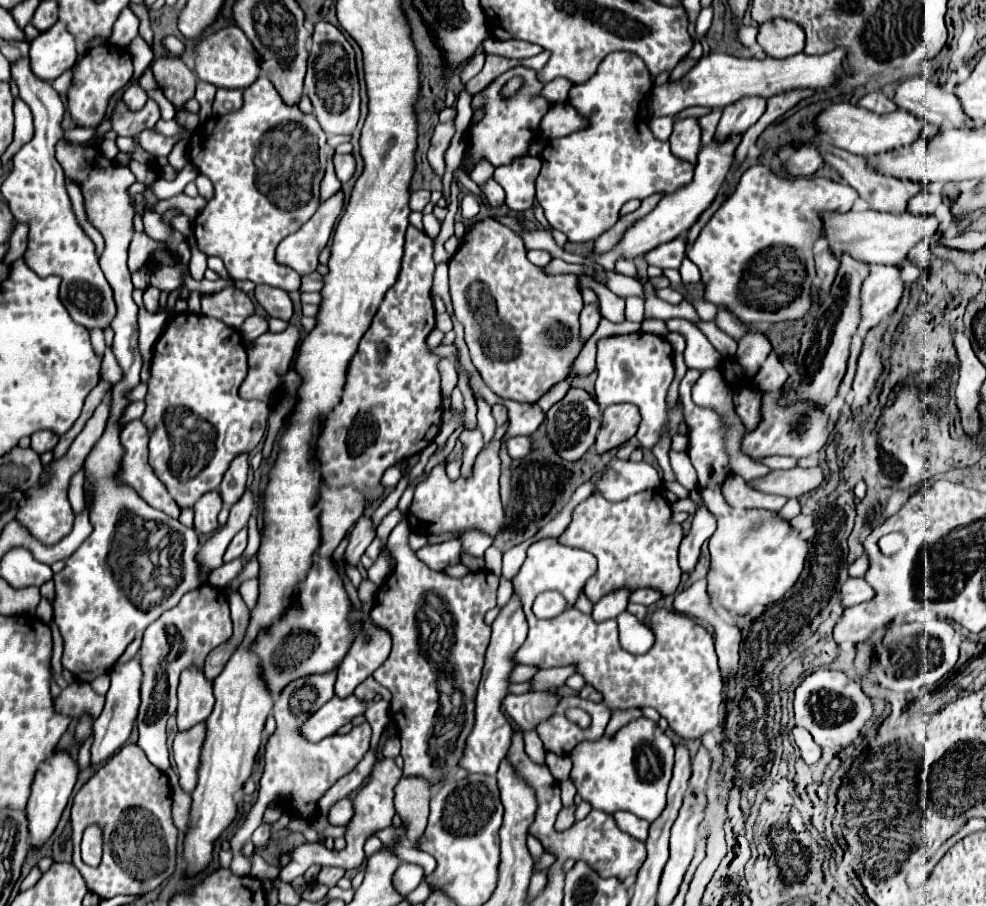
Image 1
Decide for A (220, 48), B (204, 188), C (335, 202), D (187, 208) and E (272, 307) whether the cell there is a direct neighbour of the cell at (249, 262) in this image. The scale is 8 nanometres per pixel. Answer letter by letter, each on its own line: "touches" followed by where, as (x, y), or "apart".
A: touches (252, 83)
B: touches (212, 184)
C: touches (287, 236)
D: touches (201, 210)
E: touches (274, 286)

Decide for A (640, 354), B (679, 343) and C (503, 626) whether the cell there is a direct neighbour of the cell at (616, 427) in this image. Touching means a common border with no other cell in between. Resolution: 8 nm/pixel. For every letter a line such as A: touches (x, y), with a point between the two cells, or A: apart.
A: touches (633, 405)
B: apart
C: apart

